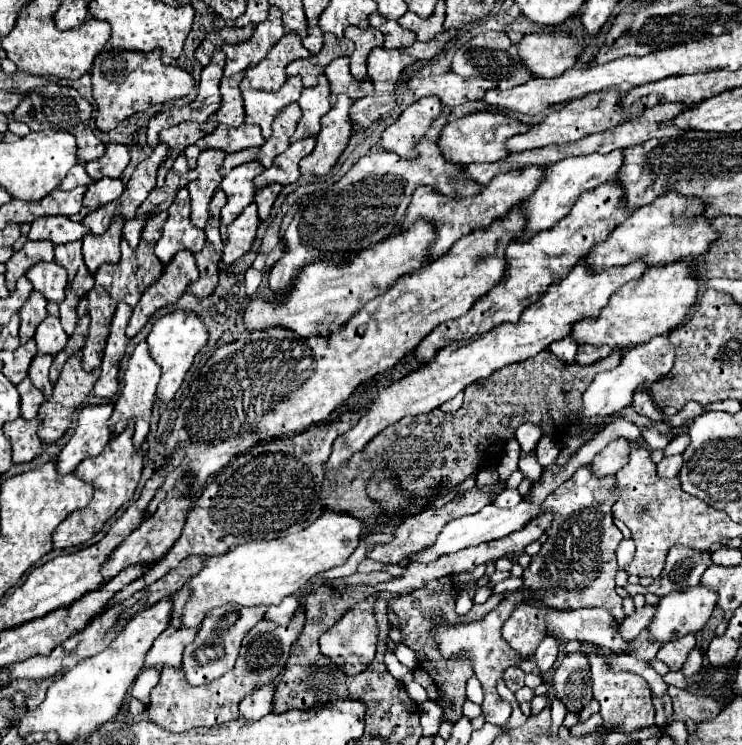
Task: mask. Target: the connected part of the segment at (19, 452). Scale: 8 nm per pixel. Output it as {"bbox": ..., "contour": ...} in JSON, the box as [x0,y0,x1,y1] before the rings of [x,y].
{"bbox":[3,419,43,463],"contour":[[[15,419],[11,423],[3,425],[5,435],[9,437],[13,445],[13,463],[25,463],[37,457],[43,451],[43,441],[37,435],[39,429],[39,419]]]}

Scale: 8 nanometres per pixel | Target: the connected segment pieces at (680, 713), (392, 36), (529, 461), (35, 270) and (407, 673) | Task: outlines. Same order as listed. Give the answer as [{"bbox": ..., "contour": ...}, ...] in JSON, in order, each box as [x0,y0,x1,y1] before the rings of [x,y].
[{"bbox":[667,685,721,723],"contour":[[[673,685],[667,687],[667,693],[673,697],[673,711],[675,711],[673,719],[681,719],[681,721],[693,719],[695,723],[701,723],[715,719],[721,711],[719,703],[713,697],[695,695],[687,689],[679,689]]]},{"bbox":[368,13,417,49],"contour":[[[375,13],[371,14],[368,21],[369,25],[375,27],[385,35],[385,43],[383,43],[383,47],[387,47],[387,49],[403,49],[403,47],[409,47],[409,45],[413,45],[415,43],[415,39],[417,39],[417,35],[413,33],[413,31],[409,31],[409,29],[403,29],[397,21],[393,21],[393,19],[386,19],[383,17],[381,19],[381,23],[379,25],[373,25],[375,23],[375,17],[373,17]]]},{"bbox":[519,453,543,483],"contour":[[[521,453],[519,469],[523,471],[523,475],[525,475],[531,483],[537,483],[537,481],[539,481],[539,475],[541,475],[541,471],[543,471],[543,467],[541,467],[541,465],[537,463],[537,459],[535,459],[535,453],[531,453],[531,455]]]},{"bbox":[27,261,67,303],"contour":[[[39,261],[27,271],[27,279],[33,283],[33,289],[41,291],[45,299],[61,303],[67,285],[67,271],[55,261]]]},{"bbox":[385,651,413,683],"contour":[[[387,651],[387,655],[385,655],[385,663],[387,663],[387,669],[391,671],[391,675],[395,675],[401,683],[407,683],[407,681],[413,679],[413,671],[407,669],[405,665],[401,665],[393,651]]]}]

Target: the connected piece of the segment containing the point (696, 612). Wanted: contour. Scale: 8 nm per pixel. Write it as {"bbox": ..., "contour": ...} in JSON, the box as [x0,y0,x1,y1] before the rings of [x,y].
{"bbox":[647,587,715,643],"contour":[[[693,587],[693,591],[685,591],[685,593],[679,593],[679,595],[665,595],[657,609],[655,609],[655,615],[647,627],[649,631],[649,641],[651,643],[669,643],[669,641],[677,641],[685,635],[695,635],[703,629],[703,625],[707,623],[707,619],[711,617],[715,609],[715,591],[707,591],[705,587]]]}

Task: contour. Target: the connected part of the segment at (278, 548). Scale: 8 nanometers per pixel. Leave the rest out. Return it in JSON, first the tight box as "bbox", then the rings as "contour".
{"bbox":[181,511,361,627],"contour":[[[325,511],[315,523],[307,529],[285,535],[273,541],[251,541],[237,547],[231,547],[223,555],[207,557],[197,575],[187,579],[191,589],[189,601],[183,607],[181,623],[185,627],[199,627],[203,617],[213,609],[227,603],[237,603],[243,607],[251,605],[279,605],[283,597],[299,591],[311,577],[343,565],[347,557],[359,545],[361,521],[343,515]]]}

